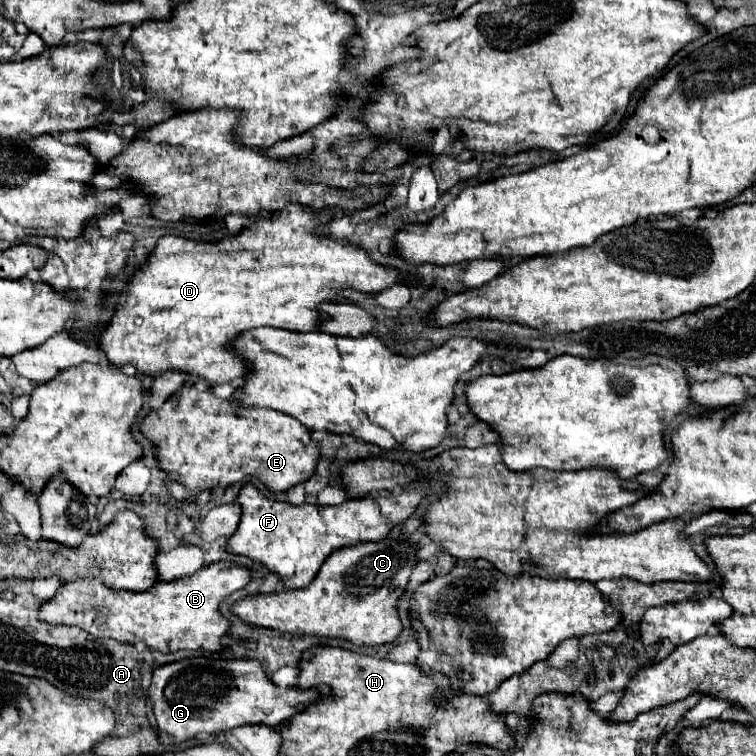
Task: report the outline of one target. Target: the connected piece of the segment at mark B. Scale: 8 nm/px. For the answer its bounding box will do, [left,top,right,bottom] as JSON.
[39,562,251,654]

